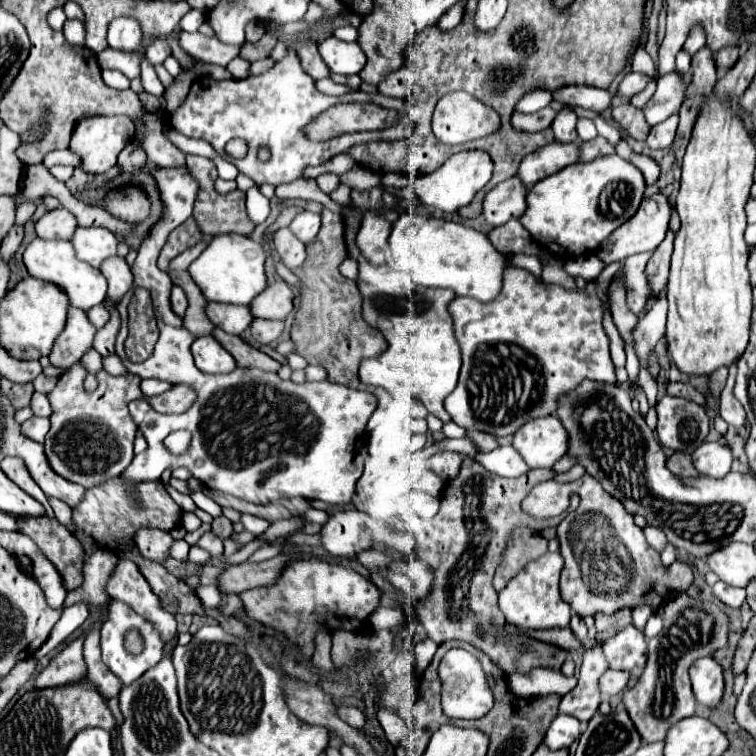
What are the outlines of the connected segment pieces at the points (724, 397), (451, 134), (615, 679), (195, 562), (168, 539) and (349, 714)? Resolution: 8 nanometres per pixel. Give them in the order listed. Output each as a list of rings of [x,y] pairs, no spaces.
[[[737,362],[732,365],[732,368],[729,368],[726,388],[724,388],[722,394],[720,394],[720,400],[722,400],[722,404],[720,404],[720,416],[722,416],[730,426],[740,428],[740,426],[744,424],[744,420],[746,420],[746,414],[744,414],[744,408],[740,406],[740,402],[738,402],[733,395],[736,375]]]
[[[452,92],[446,94],[434,110],[434,118],[432,118],[432,132],[434,136],[444,142],[444,144],[453,145],[461,144],[468,140],[476,140],[482,138],[486,134],[496,132],[500,126],[500,116],[486,104],[482,104],[478,98],[474,98],[472,94],[466,92]]]
[[[606,670],[606,672],[600,676],[600,692],[602,692],[602,696],[610,698],[610,696],[616,696],[616,694],[620,694],[620,692],[626,688],[628,676],[630,676],[628,672]]]
[[[192,546],[190,548],[190,554],[186,558],[186,564],[192,564],[192,566],[204,566],[208,562],[210,554],[206,550],[200,550],[198,546]]]
[[[140,528],[134,534],[134,542],[140,548],[140,554],[148,560],[154,562],[162,562],[168,556],[168,548],[174,542],[172,536],[164,530],[156,530],[156,528]]]
[[[340,706],[340,708],[338,708],[338,716],[340,716],[346,724],[350,724],[352,728],[358,728],[358,730],[364,728],[364,714],[362,714],[358,708],[354,708],[354,706]]]

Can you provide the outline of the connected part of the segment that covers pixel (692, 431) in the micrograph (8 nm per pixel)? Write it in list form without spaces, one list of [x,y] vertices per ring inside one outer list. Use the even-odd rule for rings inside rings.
[[[664,396],[656,404],[656,434],[662,446],[676,452],[692,452],[700,446],[710,430],[710,418],[702,406],[686,398]]]

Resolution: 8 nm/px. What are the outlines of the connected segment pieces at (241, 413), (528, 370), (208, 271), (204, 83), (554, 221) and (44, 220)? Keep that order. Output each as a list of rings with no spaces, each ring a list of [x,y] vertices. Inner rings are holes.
[[[160,168],[156,172],[156,180],[158,180],[158,188],[160,188],[160,194],[162,194],[162,200],[166,206],[166,214],[164,214],[164,220],[152,228],[150,238],[146,238],[142,242],[142,246],[138,250],[136,264],[132,266],[132,274],[134,274],[134,290],[146,288],[152,294],[152,302],[154,302],[154,310],[156,310],[156,318],[158,318],[158,328],[160,328],[160,338],[158,338],[156,348],[148,360],[144,360],[144,362],[128,360],[128,356],[124,352],[124,340],[128,336],[128,304],[132,300],[132,292],[130,292],[118,304],[122,328],[120,328],[118,340],[116,340],[116,354],[122,358],[128,372],[138,374],[140,378],[156,378],[156,380],[166,380],[170,384],[188,384],[196,390],[198,400],[190,410],[186,410],[184,414],[178,414],[178,416],[158,414],[144,399],[137,399],[128,404],[134,422],[138,424],[138,428],[142,430],[142,434],[148,442],[148,450],[144,454],[134,456],[134,460],[126,468],[124,476],[132,482],[142,482],[142,480],[160,478],[162,472],[168,468],[170,470],[188,468],[188,472],[194,478],[198,478],[206,488],[236,496],[240,500],[246,500],[252,504],[264,506],[264,504],[272,504],[280,498],[294,498],[294,496],[300,496],[306,500],[324,500],[330,504],[348,504],[354,496],[354,486],[356,486],[356,482],[364,470],[364,436],[362,434],[364,434],[364,428],[366,428],[366,422],[370,418],[372,410],[376,410],[376,404],[378,404],[374,394],[352,390],[348,386],[340,386],[340,384],[334,384],[328,380],[294,384],[292,380],[280,380],[280,376],[276,372],[264,372],[264,370],[256,370],[256,368],[236,368],[234,372],[224,374],[224,376],[222,374],[210,376],[210,374],[200,372],[194,364],[192,354],[190,354],[190,346],[192,346],[194,338],[186,330],[182,318],[178,318],[170,308],[172,280],[168,274],[164,274],[156,266],[160,248],[164,246],[168,234],[176,226],[180,226],[186,218],[192,216],[192,206],[196,200],[198,184],[190,176],[188,168]],[[174,430],[190,430],[192,432],[190,452],[184,456],[172,456],[162,446],[162,440]]]
[[[512,266],[504,270],[502,292],[492,302],[482,304],[458,296],[448,308],[462,348],[458,386],[444,400],[450,418],[466,430],[488,432],[492,436],[512,436],[520,426],[524,426],[524,422],[556,414],[560,398],[570,394],[584,380],[616,384],[614,364],[610,360],[610,338],[602,326],[604,308],[610,308],[610,300],[600,302],[596,282],[586,282],[584,290],[568,290],[558,284],[538,282],[532,272]]]
[[[220,234],[210,240],[208,248],[190,264],[190,274],[210,302],[250,304],[266,286],[266,252],[260,242],[240,234]]]
[[[288,50],[288,56],[280,60],[272,70],[260,76],[248,76],[244,80],[212,80],[208,76],[196,78],[186,102],[176,110],[172,116],[172,126],[182,132],[184,136],[202,138],[210,142],[222,156],[226,156],[226,144],[232,138],[242,138],[248,144],[248,154],[238,160],[238,170],[250,176],[258,186],[262,184],[290,184],[302,178],[304,168],[320,166],[334,158],[336,154],[346,152],[354,144],[362,144],[368,140],[396,140],[402,136],[400,126],[378,130],[378,132],[356,132],[356,134],[342,134],[338,138],[326,142],[310,142],[302,136],[302,126],[316,118],[320,112],[328,110],[340,102],[374,102],[388,106],[390,110],[404,112],[408,102],[400,98],[390,98],[384,94],[364,94],[360,90],[344,94],[344,96],[328,96],[318,92],[316,80],[308,76],[298,60],[296,50]],[[266,144],[272,152],[268,162],[258,162],[258,146]]]
[[[616,154],[594,158],[588,164],[570,164],[530,188],[526,196],[528,208],[520,222],[554,256],[590,254],[636,214],[644,188],[642,172]]]
[[[66,208],[50,210],[36,222],[36,232],[40,238],[72,240],[72,234],[76,232],[76,228],[78,228],[78,220]]]

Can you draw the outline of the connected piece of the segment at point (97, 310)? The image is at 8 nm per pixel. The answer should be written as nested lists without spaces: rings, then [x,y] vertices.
[[[100,304],[100,306],[94,306],[94,308],[88,310],[88,318],[96,328],[102,328],[110,320],[110,312],[104,304]]]

